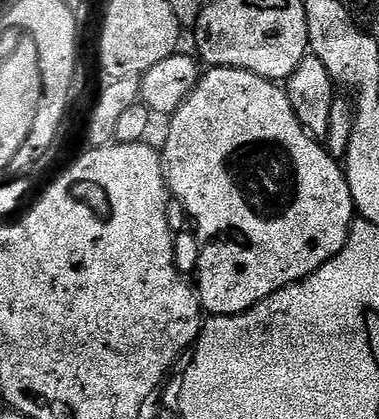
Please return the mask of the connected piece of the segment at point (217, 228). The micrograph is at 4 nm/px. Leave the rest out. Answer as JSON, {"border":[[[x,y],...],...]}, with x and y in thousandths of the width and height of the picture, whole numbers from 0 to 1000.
{"border":[[[554,162],[530,174],[522,203],[507,215],[501,232],[462,263],[459,274],[446,279],[443,296],[449,308],[438,315],[438,353],[425,356],[438,394],[438,434],[456,475],[467,484],[472,477],[491,494],[493,511],[512,523],[512,535],[522,542],[525,578],[544,582],[522,601],[517,695],[536,737],[554,754],[620,754],[652,745],[697,711],[728,702],[728,692],[810,668],[826,649],[844,644],[844,635],[855,635],[855,625],[908,597],[923,542],[939,523],[939,499],[905,394],[873,375],[858,351],[802,310],[802,301],[792,301],[770,263],[770,243],[760,243],[760,224],[741,198],[699,191],[654,167]]]}

